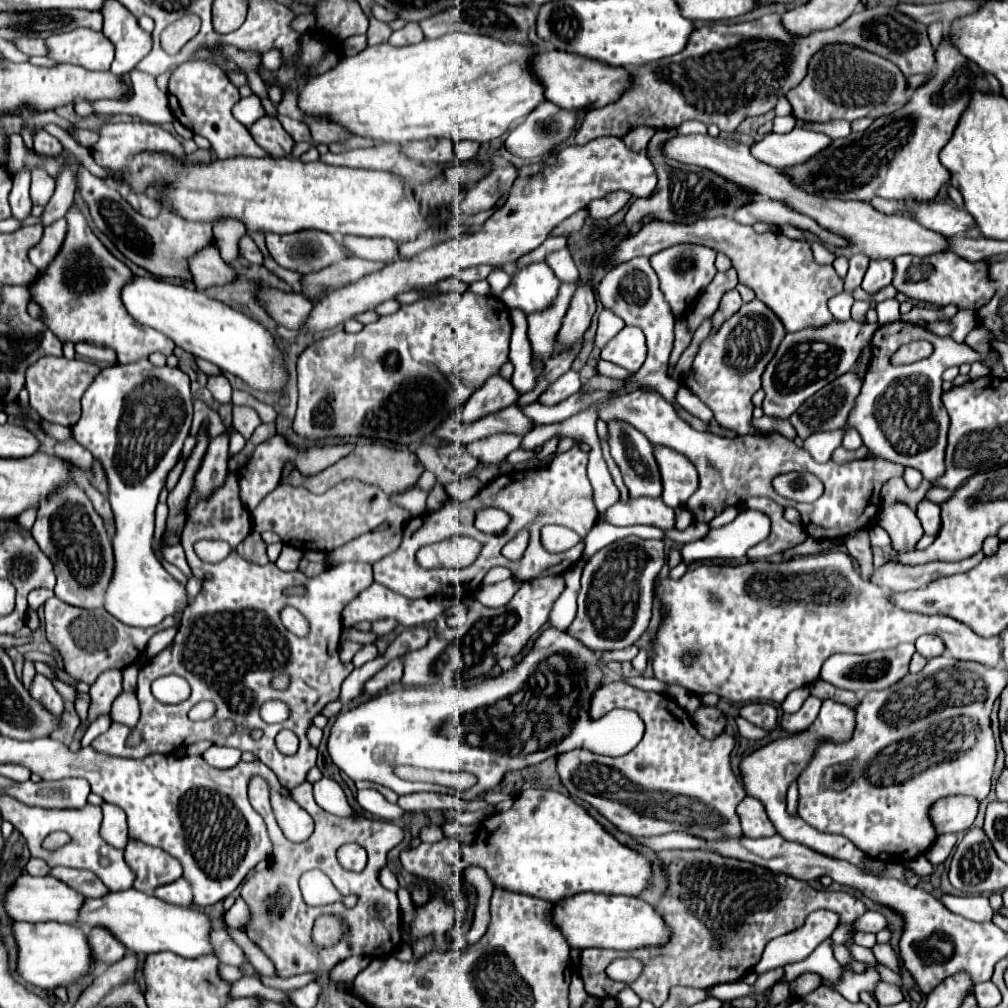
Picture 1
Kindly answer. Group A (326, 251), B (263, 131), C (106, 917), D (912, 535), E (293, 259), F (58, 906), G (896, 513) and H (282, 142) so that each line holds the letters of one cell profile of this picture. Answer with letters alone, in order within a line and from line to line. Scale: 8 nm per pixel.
A E
B H
C
D G
F

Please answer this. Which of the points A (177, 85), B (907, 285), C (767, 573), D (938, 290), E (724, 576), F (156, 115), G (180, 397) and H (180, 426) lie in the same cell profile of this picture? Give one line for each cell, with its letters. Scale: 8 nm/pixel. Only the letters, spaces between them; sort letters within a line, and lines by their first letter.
A
B D
C E
F
G H

